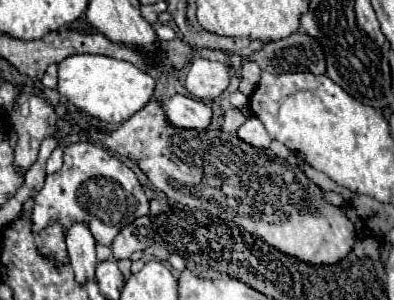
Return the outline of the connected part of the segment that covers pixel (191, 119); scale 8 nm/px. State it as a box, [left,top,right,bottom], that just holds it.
[163,95,213,129]

